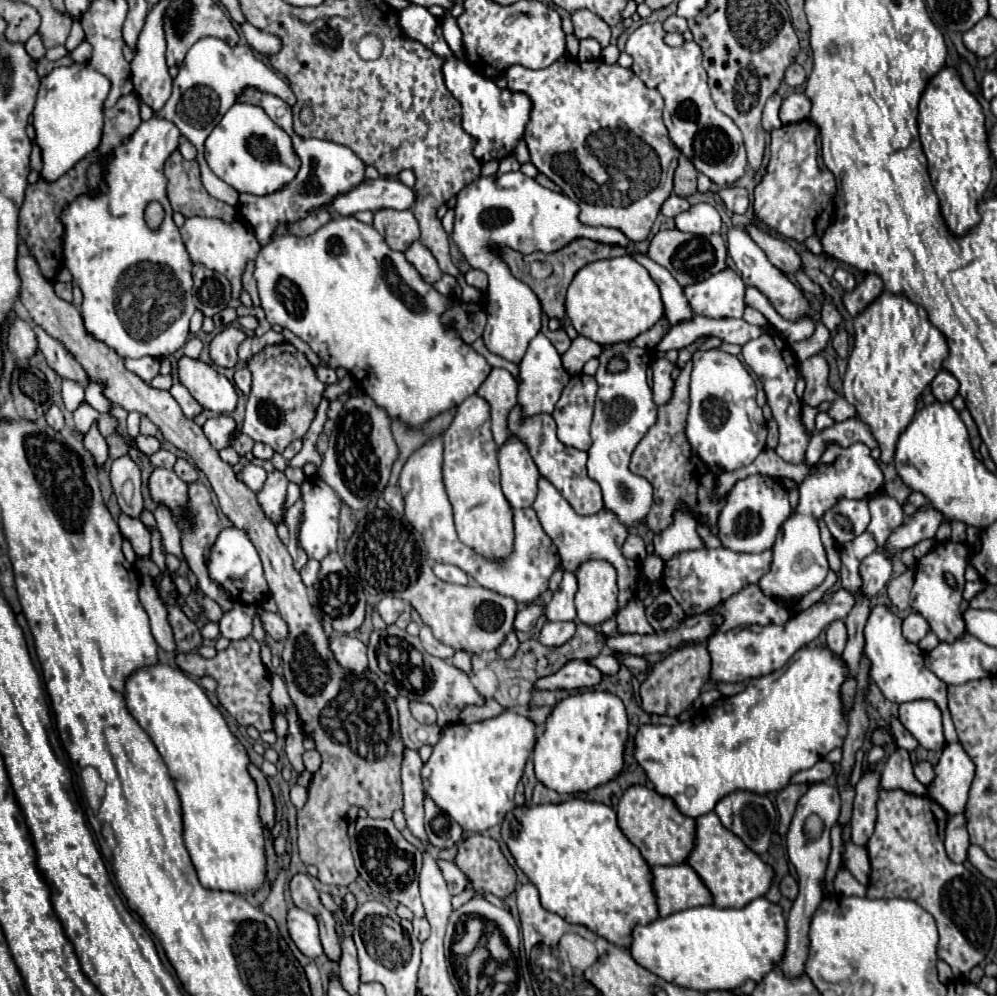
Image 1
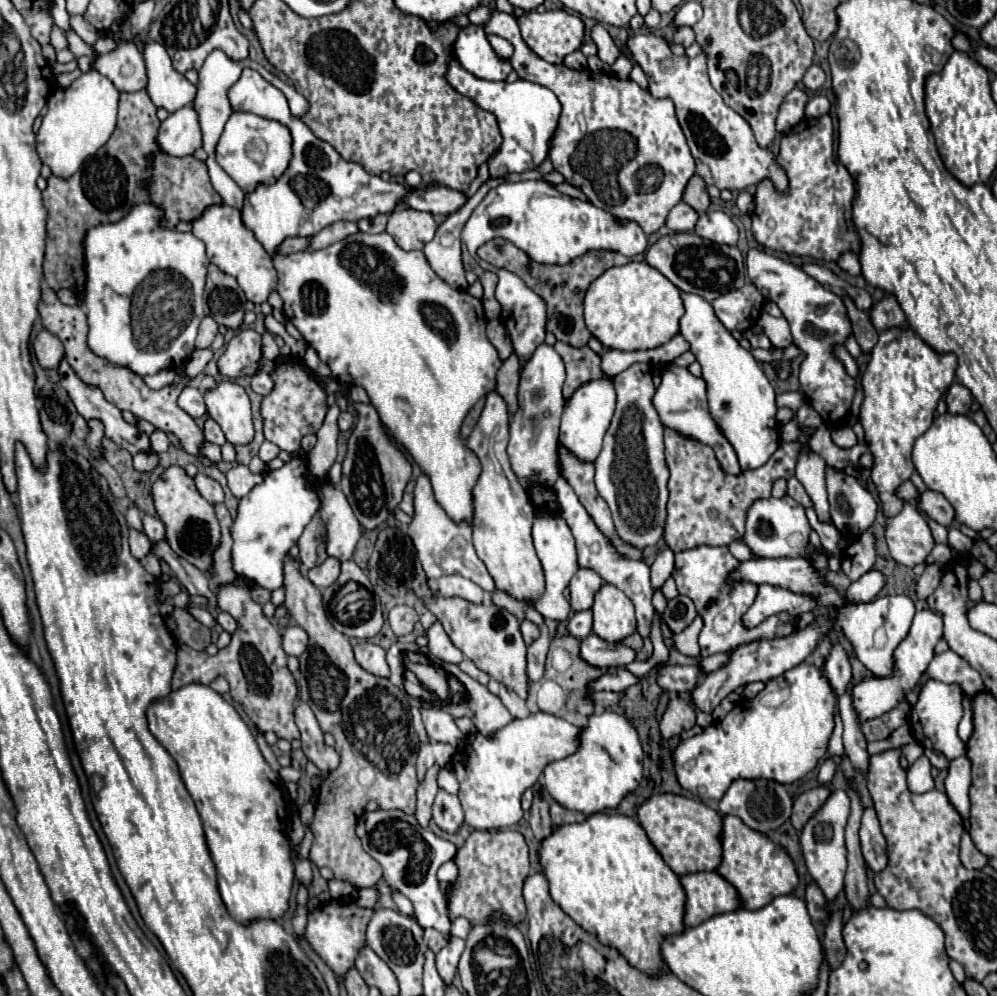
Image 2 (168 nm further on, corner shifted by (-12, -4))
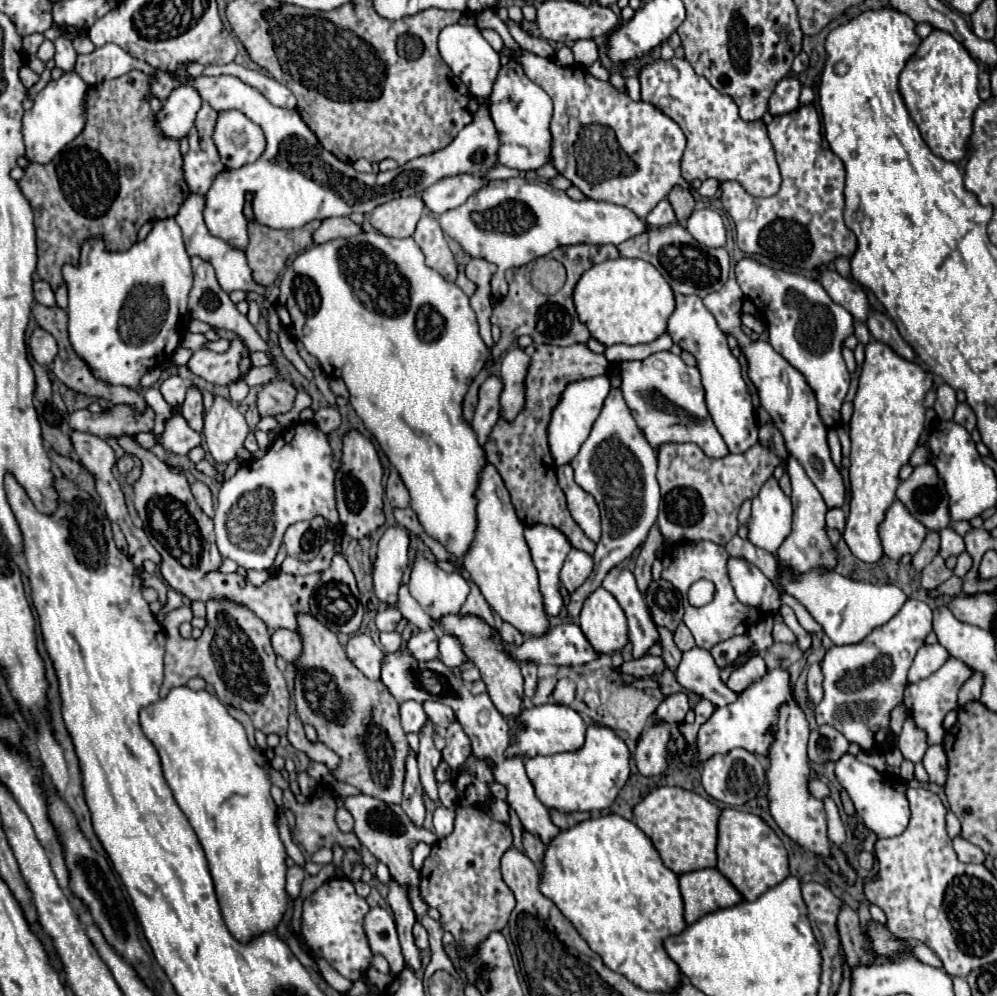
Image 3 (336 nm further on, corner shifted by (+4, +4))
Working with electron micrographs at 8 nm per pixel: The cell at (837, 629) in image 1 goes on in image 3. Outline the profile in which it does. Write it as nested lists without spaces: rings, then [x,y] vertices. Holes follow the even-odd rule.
[[[814,663],[808,667],[808,693],[812,697],[812,701],[818,705],[820,699],[824,697],[824,689],[822,689],[822,671],[820,671],[820,663]]]

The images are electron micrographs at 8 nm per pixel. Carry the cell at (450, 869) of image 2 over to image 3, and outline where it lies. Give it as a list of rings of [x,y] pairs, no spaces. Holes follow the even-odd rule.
[[[420,843],[416,849],[414,849],[414,861],[412,861],[412,865],[414,865],[414,869],[422,869],[422,865],[424,865],[424,859],[430,855],[430,847],[428,845],[424,845],[424,843]]]

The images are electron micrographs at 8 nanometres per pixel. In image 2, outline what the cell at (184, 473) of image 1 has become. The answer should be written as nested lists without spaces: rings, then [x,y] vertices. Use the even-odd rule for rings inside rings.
[[[198,473],[198,475],[196,475],[196,487],[198,487],[200,495],[202,495],[208,503],[212,503],[212,505],[224,503],[224,491],[222,491],[222,487],[220,487],[218,481],[214,481],[214,479]]]

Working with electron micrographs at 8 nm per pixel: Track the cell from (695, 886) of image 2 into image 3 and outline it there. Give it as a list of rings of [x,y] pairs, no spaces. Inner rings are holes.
[[[698,869],[682,873],[678,879],[688,925],[710,911],[732,907],[736,901],[742,901],[742,895],[738,893],[736,897],[734,885],[718,869]]]

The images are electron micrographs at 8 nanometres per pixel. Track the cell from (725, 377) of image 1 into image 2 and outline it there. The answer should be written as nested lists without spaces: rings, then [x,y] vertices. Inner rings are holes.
[[[682,293],[682,299],[684,299],[686,313],[680,319],[680,335],[690,343],[690,351],[694,353],[696,361],[702,365],[702,377],[708,383],[708,405],[710,405],[712,417],[716,419],[716,423],[720,423],[720,431],[728,435],[728,441],[732,443],[738,455],[740,467],[744,471],[762,467],[780,445],[778,425],[776,425],[776,393],[772,385],[768,383],[764,371],[758,367],[758,361],[752,357],[750,351],[740,347],[740,343],[732,337],[732,333],[720,323],[712,305],[706,299],[700,299],[700,295]]]

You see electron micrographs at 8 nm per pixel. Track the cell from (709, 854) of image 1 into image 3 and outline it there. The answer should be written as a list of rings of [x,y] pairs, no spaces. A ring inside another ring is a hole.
[[[722,809],[718,819],[718,863],[716,869],[742,893],[746,901],[756,901],[766,889],[788,877],[788,857],[776,833],[756,815],[736,809]]]

